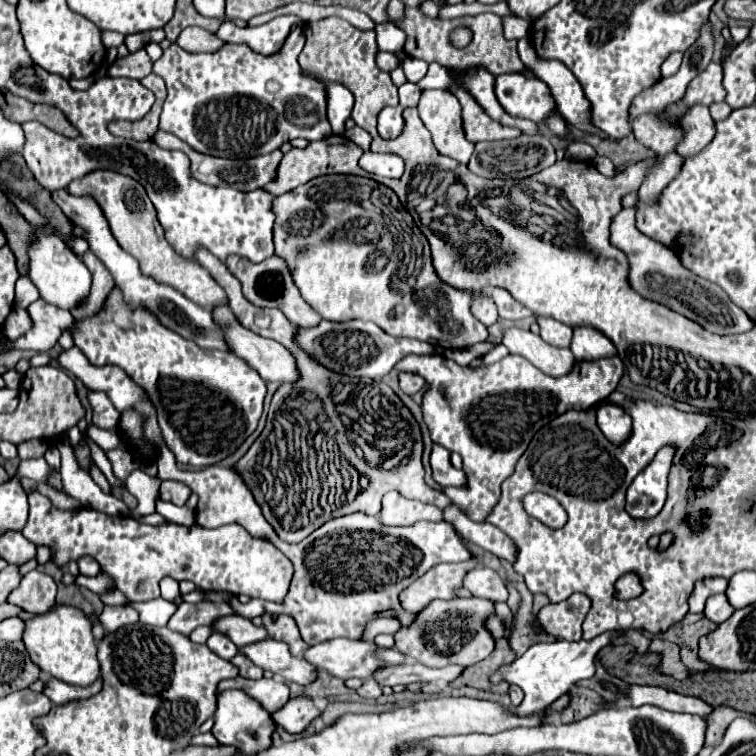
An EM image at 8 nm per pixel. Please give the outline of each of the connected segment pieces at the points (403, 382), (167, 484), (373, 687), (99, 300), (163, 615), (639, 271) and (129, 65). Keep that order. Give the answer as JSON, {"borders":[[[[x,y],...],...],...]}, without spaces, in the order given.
{"borders":[[[[405,372],[399,374],[399,386],[409,396],[413,396],[415,392],[419,392],[423,388],[423,384],[425,384],[425,380],[419,374],[405,374]]],[[[166,480],[161,482],[161,500],[167,500],[177,506],[184,506],[189,496],[192,494],[190,488],[181,482]]],[[[369,678],[363,682],[363,686],[357,690],[357,694],[361,698],[367,698],[367,700],[377,700],[377,698],[381,698],[383,692],[381,692],[381,686],[373,678]]],[[[85,252],[83,254],[83,262],[85,262],[85,266],[89,268],[89,272],[93,276],[93,286],[91,286],[91,296],[85,302],[85,306],[81,310],[73,310],[75,320],[97,316],[103,310],[103,306],[105,306],[111,290],[115,288],[115,282],[111,280],[109,270],[103,266],[103,262],[95,254]]],[[[153,598],[149,602],[129,602],[129,606],[139,612],[143,624],[153,624],[153,626],[165,626],[167,620],[177,610],[177,604],[165,598]]],[[[637,204],[621,210],[611,224],[611,242],[617,248],[621,248],[629,258],[631,286],[641,296],[655,300],[691,320],[695,320],[709,332],[741,334],[741,332],[751,330],[753,320],[741,308],[737,308],[737,304],[733,304],[729,300],[729,296],[725,296],[725,292],[721,292],[721,288],[717,288],[717,284],[713,284],[709,280],[701,280],[699,276],[693,276],[693,272],[689,272],[689,268],[681,266],[681,260],[677,260],[677,252],[673,252],[671,248],[665,248],[665,244],[657,244],[657,240],[649,240],[649,236],[637,232],[637,226],[635,226],[637,210]]],[[[145,50],[130,53],[127,58],[119,58],[110,65],[108,75],[113,77],[127,77],[141,80],[151,74],[153,62]]]]}

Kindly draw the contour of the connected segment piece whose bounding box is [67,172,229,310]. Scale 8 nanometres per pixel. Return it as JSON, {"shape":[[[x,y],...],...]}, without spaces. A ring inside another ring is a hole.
{"shape":[[[91,172],[79,180],[73,180],[67,186],[67,190],[71,194],[89,194],[97,200],[97,204],[101,206],[101,210],[111,226],[115,240],[119,242],[119,246],[125,252],[129,252],[133,258],[137,258],[141,272],[145,276],[151,276],[153,280],[175,288],[191,302],[195,302],[203,308],[209,308],[209,310],[215,308],[217,304],[229,302],[229,300],[225,300],[225,290],[211,278],[211,274],[201,264],[179,256],[169,246],[169,242],[163,236],[163,228],[157,220],[155,206],[151,204],[145,188],[137,180],[117,174],[117,172]]]}

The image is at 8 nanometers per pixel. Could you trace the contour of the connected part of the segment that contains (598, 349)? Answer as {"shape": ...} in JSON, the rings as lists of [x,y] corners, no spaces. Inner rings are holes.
{"shape":[[[574,328],[570,350],[577,362],[581,360],[599,360],[615,356],[617,350],[609,338],[605,338],[595,328]]]}

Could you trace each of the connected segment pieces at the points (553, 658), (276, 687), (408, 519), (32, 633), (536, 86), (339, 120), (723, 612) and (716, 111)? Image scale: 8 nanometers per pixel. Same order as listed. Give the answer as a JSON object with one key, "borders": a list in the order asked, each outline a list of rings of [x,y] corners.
{"borders":[[[[609,630],[589,642],[579,640],[579,642],[567,642],[567,640],[555,640],[555,642],[541,642],[533,644],[521,658],[515,658],[511,664],[499,666],[491,676],[491,684],[507,682],[513,686],[519,686],[523,690],[524,699],[515,708],[514,714],[518,716],[529,716],[535,712],[541,712],[545,706],[549,706],[553,700],[557,700],[561,694],[565,694],[571,686],[575,686],[583,678],[593,678],[595,674],[595,654],[611,644],[615,640],[617,630]]],[[[233,678],[233,680],[223,680],[217,686],[219,692],[223,690],[243,690],[245,694],[249,694],[249,698],[257,700],[267,712],[277,712],[281,706],[285,706],[285,702],[289,700],[289,688],[281,682],[281,680],[247,680],[247,678]]],[[[387,492],[381,500],[379,522],[385,526],[411,526],[421,520],[441,522],[443,512],[433,504],[423,504],[419,500],[409,500],[399,496],[399,492]]],[[[61,606],[49,614],[27,620],[23,642],[31,660],[41,668],[41,672],[45,672],[47,676],[57,676],[57,680],[65,680],[65,684],[77,684],[85,688],[101,676],[91,622],[83,614],[83,610],[75,606]]],[[[507,72],[505,76],[495,76],[495,96],[497,96],[499,104],[503,106],[503,110],[509,112],[511,116],[533,120],[539,126],[545,124],[559,138],[569,134],[563,116],[557,112],[557,104],[549,92],[549,86],[543,80],[539,80],[537,76],[527,78],[527,76],[521,76],[521,72]]],[[[327,84],[327,116],[333,128],[333,134],[345,134],[345,122],[351,116],[353,94],[341,84]]],[[[715,594],[715,596],[711,596],[711,598],[707,600],[707,604],[705,604],[705,610],[703,610],[703,614],[709,616],[709,620],[713,620],[715,624],[725,622],[733,612],[735,612],[735,610],[729,606],[725,594]]],[[[725,102],[713,104],[713,106],[711,106],[711,118],[713,118],[715,122],[719,122],[719,120],[725,120],[725,118],[731,114],[731,110],[733,110],[733,108],[729,108]]]]}

